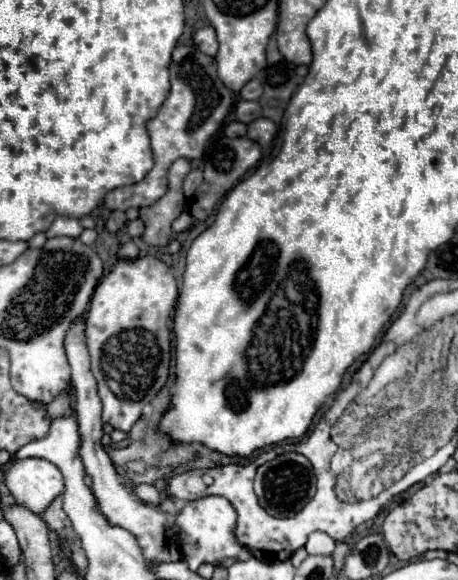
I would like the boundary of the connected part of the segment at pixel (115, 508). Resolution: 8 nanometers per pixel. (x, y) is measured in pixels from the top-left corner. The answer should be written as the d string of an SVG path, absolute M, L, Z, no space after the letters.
M76 319L66 335L66 355L68 355L68 363L72 367L72 387L76 391L76 419L78 419L78 435L80 435L80 459L84 463L86 473L92 477L92 493L102 509L102 513L106 515L106 519L112 525L120 525L122 529L128 529L136 539L138 545L144 551L144 557L160 563L160 561L178 561L182 555L178 551L178 545L168 545L168 537L166 537L166 529L168 529L168 515L140 503L118 479L118 473L108 457L108 453L102 447L102 401L98 399L98 389L96 389L96 379L90 371L90 355L84 343L84 319Z

